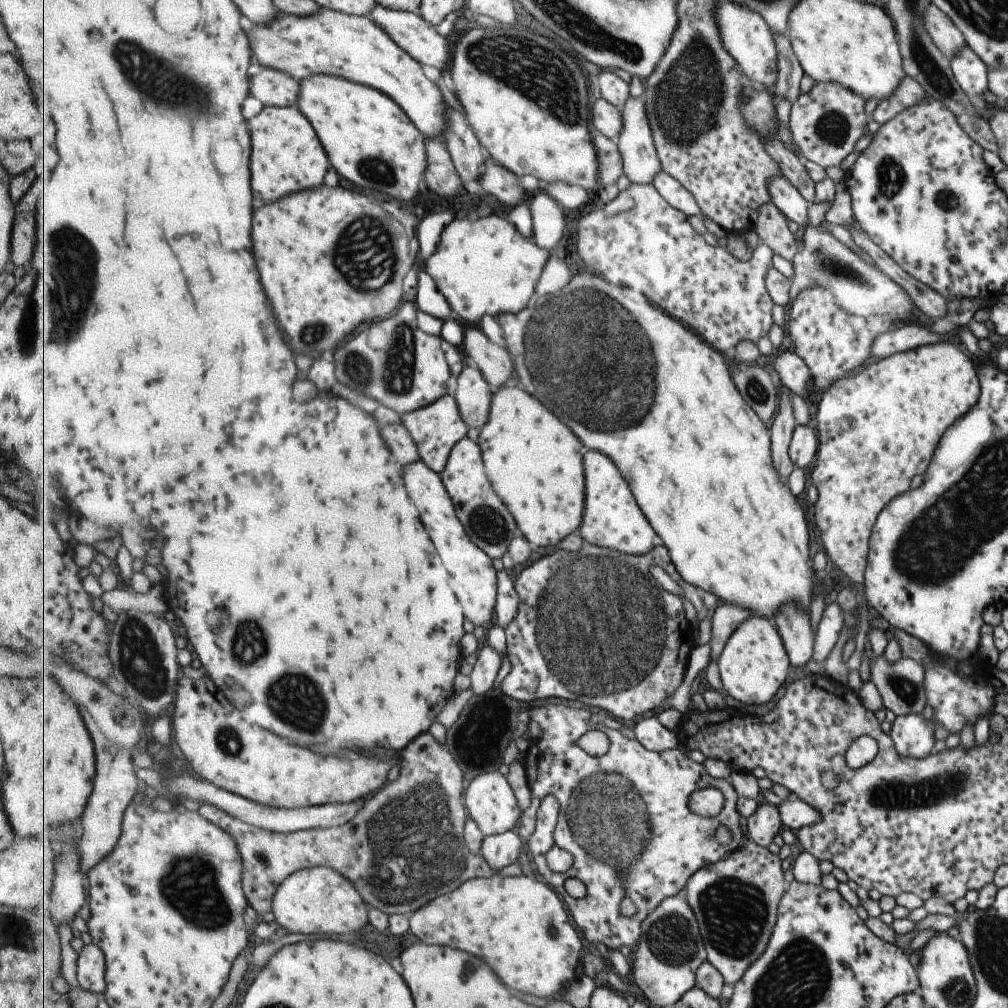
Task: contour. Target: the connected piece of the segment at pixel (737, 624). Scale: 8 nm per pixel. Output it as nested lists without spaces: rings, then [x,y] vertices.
[[[718,603],[712,616],[710,662],[718,662],[731,636],[753,615],[749,608]]]

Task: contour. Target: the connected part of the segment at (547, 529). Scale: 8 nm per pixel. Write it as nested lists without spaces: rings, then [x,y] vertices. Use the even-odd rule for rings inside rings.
[[[503,386],[493,398],[493,410],[489,422],[483,426],[478,444],[483,450],[485,468],[497,494],[517,518],[517,524],[523,530],[523,536],[538,547],[553,546],[557,549],[559,542],[567,536],[579,533],[584,525],[588,492],[581,440],[563,424],[552,410],[545,408],[539,399],[519,386]]]

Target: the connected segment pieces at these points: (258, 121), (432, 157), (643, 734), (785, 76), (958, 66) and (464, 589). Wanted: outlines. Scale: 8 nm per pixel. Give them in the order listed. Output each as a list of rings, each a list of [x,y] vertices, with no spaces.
[[[299,106],[266,107],[248,122],[252,135],[253,192],[265,202],[317,188],[325,182],[331,160],[316,128]]]
[[[426,138],[429,168],[426,172],[426,185],[429,190],[444,198],[454,198],[463,190],[463,180],[459,176],[444,141],[439,138]]]
[[[658,716],[637,722],[633,730],[641,745],[651,751],[665,752],[679,749],[679,744],[682,743],[679,733],[664,726]]]
[[[774,32],[779,50],[779,76],[774,85],[779,100],[789,100],[791,106],[801,94],[801,62],[793,49],[793,44],[786,34]]]
[[[965,45],[953,54],[953,58],[949,59],[949,65],[961,92],[974,105],[982,103],[983,94],[988,89],[985,64]]]
[[[417,460],[403,470],[405,488],[409,490],[409,496],[421,510],[421,518],[425,518],[425,526],[429,526],[429,534],[433,534],[433,542],[437,546],[437,552],[441,554],[445,566],[449,566],[449,574],[453,578],[453,590],[461,598],[461,604],[465,606],[465,616],[473,623],[485,630],[492,626],[491,620],[495,616],[498,598],[498,572],[493,566],[493,560],[487,552],[483,552],[465,530],[457,515],[456,504],[451,500],[441,476],[434,472],[423,462]]]

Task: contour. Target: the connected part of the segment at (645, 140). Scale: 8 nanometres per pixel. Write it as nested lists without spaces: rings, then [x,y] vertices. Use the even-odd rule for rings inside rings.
[[[642,95],[639,98],[631,96],[625,104],[625,108],[621,111],[623,114],[623,132],[617,139],[621,155],[624,161],[624,174],[631,183],[655,184],[655,178],[659,172],[663,172],[663,166],[655,146],[653,132],[649,126],[649,118],[647,118],[647,110],[645,110],[645,97]]]

